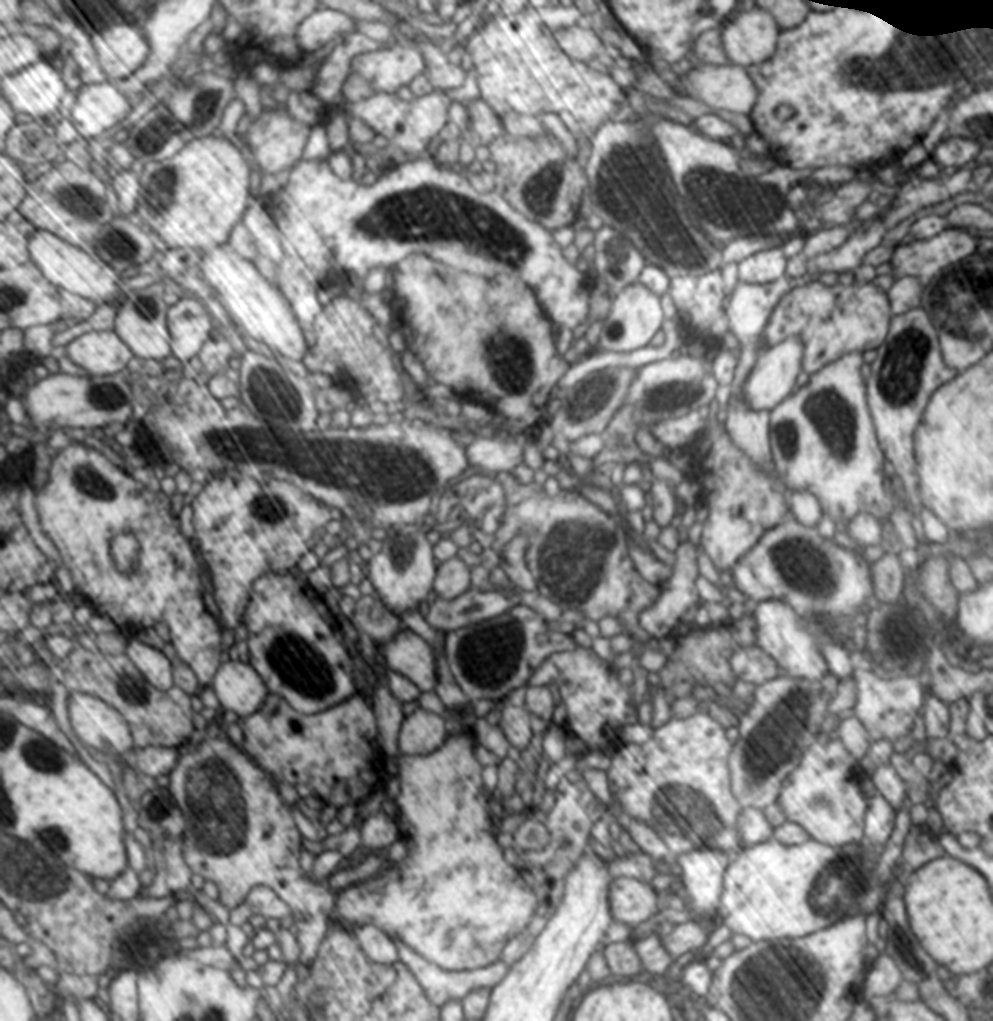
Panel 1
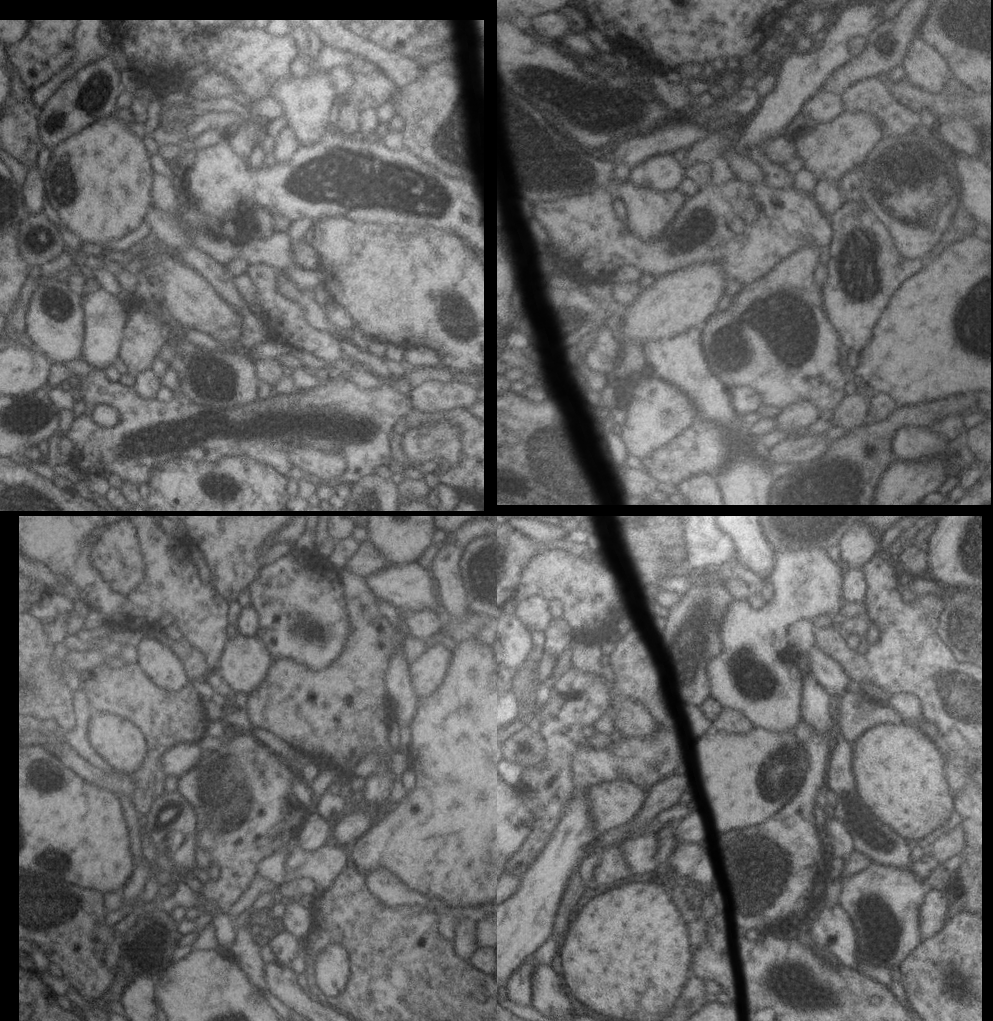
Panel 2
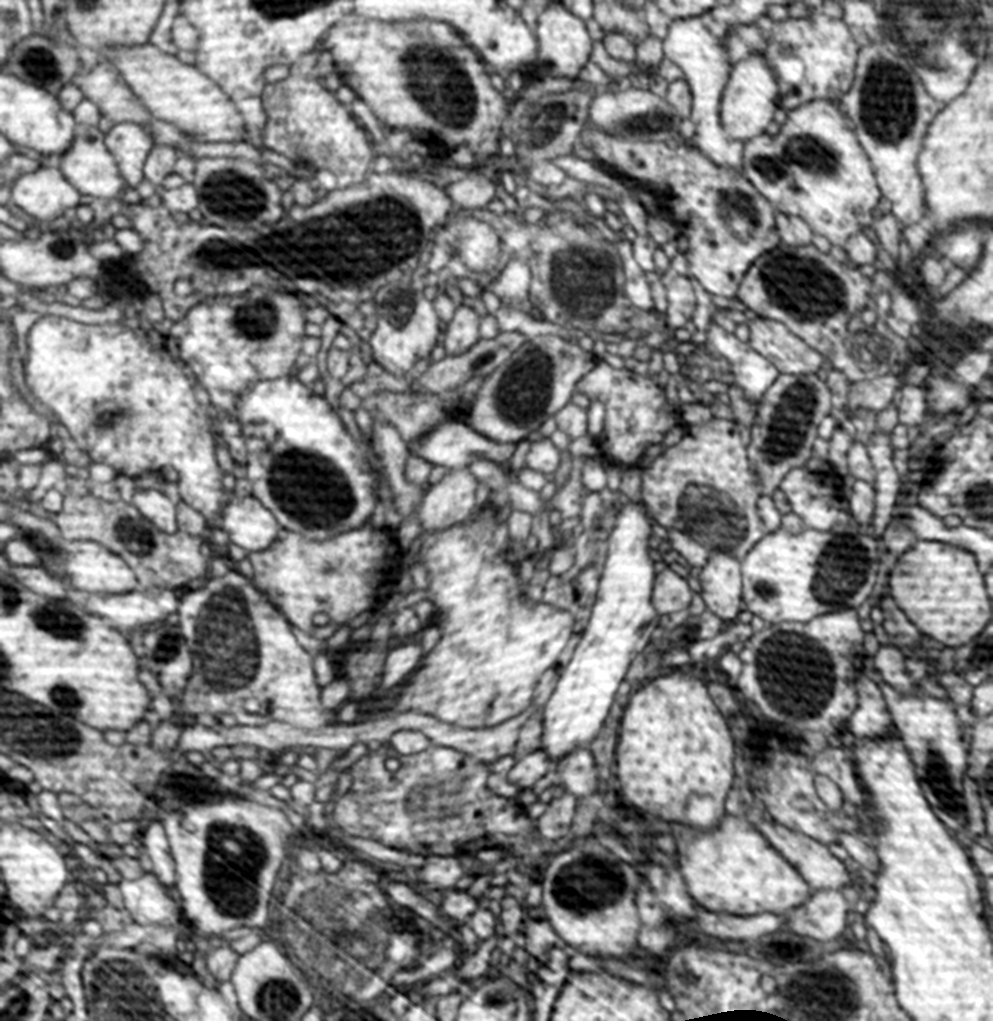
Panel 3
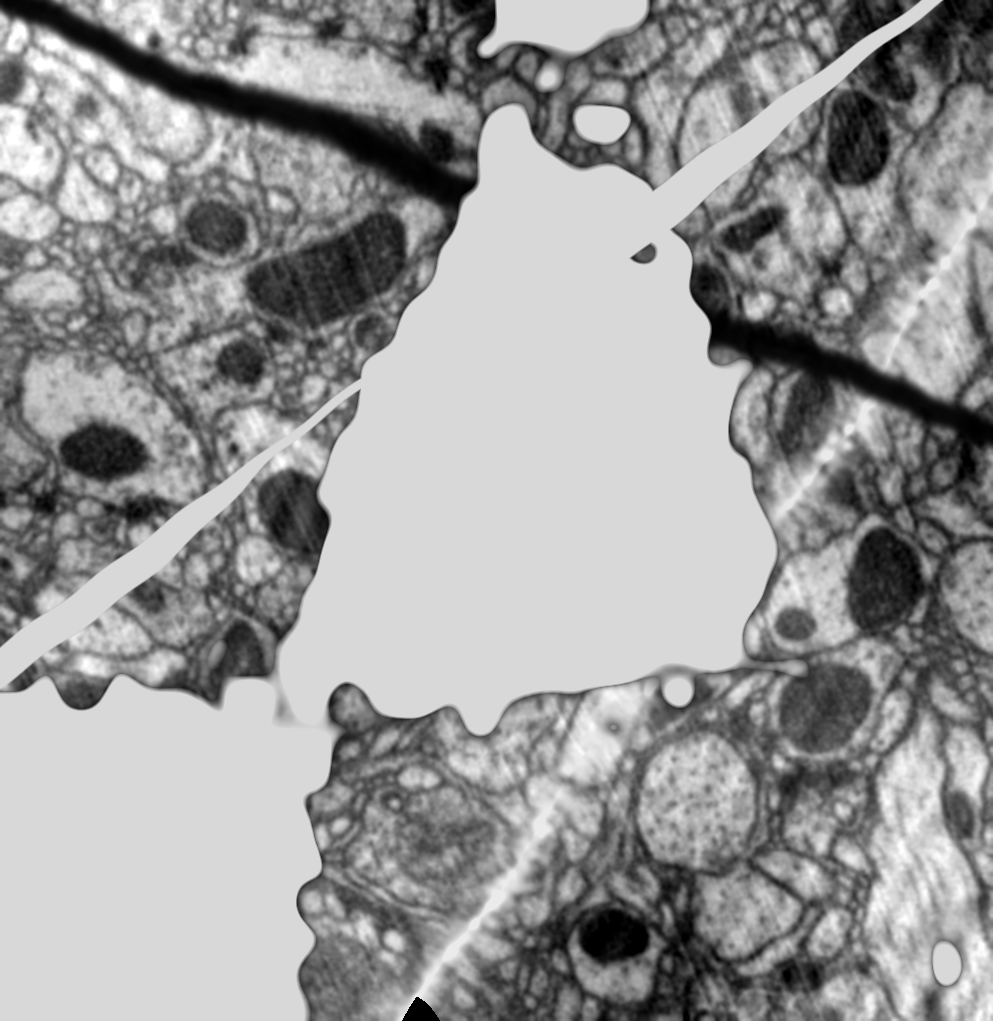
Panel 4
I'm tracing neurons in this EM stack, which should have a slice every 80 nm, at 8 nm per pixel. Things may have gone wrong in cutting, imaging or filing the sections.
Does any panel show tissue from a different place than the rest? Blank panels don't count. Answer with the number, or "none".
none

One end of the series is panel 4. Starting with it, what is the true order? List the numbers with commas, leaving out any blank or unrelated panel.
4, 3, 1, 2

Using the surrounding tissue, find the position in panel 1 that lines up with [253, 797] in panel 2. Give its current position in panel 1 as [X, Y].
[244, 818]

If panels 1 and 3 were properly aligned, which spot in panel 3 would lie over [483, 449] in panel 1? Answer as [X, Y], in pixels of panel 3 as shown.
[454, 191]

